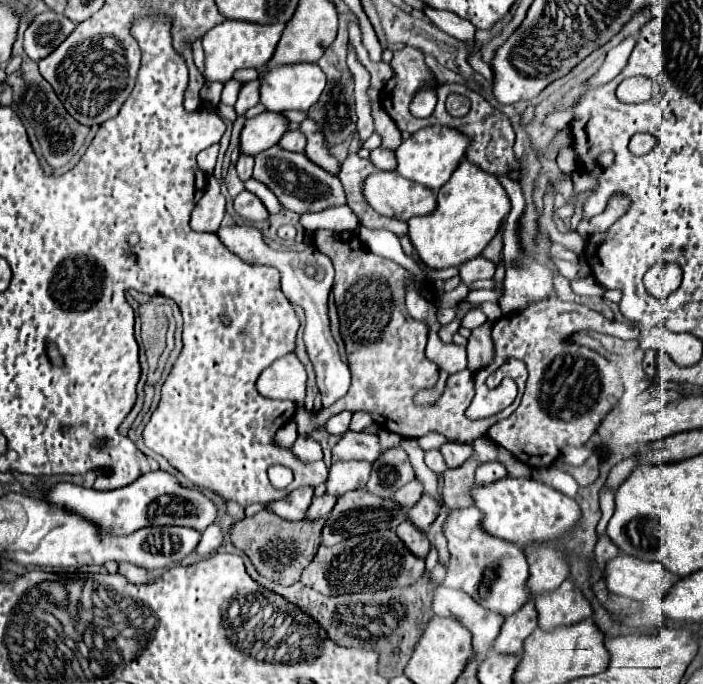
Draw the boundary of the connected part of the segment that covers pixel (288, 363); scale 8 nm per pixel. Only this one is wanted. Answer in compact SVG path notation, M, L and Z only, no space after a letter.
M285 355L269 365L257 381L258 392L267 398L291 400L297 406L304 405L307 373L297 355Z

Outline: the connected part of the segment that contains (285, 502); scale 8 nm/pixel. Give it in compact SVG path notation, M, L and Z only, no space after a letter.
M301 487L301 489L295 489L289 497L281 499L281 501L275 501L275 503L269 503L269 509L273 513L277 513L279 517L299 521L301 517L305 517L305 513L311 505L311 499L313 499L313 489L311 487Z

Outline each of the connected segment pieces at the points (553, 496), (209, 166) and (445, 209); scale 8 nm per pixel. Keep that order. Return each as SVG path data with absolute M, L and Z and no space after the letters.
M505 477L495 485L483 485L473 489L475 507L485 513L483 529L495 537L501 537L511 543L529 543L529 541L549 541L559 539L567 529L575 525L581 511L575 499L565 493L535 481L535 479L511 479Z
M212 145L207 149L203 149L196 157L198 167L207 173L208 176L213 174L218 152L219 145Z
M461 161L451 179L439 189L437 209L425 217L409 221L409 237L421 261L431 269L459 267L481 255L489 241L497 235L501 221L511 211L511 201L495 175L485 173L471 161Z

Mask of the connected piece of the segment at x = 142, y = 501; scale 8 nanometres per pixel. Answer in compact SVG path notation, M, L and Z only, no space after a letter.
M165 471L147 473L137 481L133 481L131 485L125 485L115 491L95 491L73 483L59 483L43 499L61 505L73 513L79 513L111 533L127 533L127 535L149 525L181 525L203 533L203 529L207 529L217 519L219 511L215 501L207 497L203 491L183 487L175 475Z

